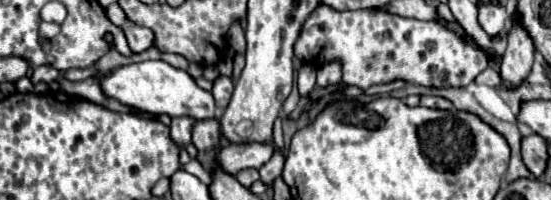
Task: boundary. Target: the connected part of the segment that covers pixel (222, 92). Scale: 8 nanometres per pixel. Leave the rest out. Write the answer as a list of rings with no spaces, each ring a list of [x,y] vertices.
[[[219,75],[215,81],[213,81],[213,89],[211,89],[213,97],[215,97],[215,105],[217,107],[227,107],[229,105],[229,99],[233,95],[233,81],[225,75]]]

